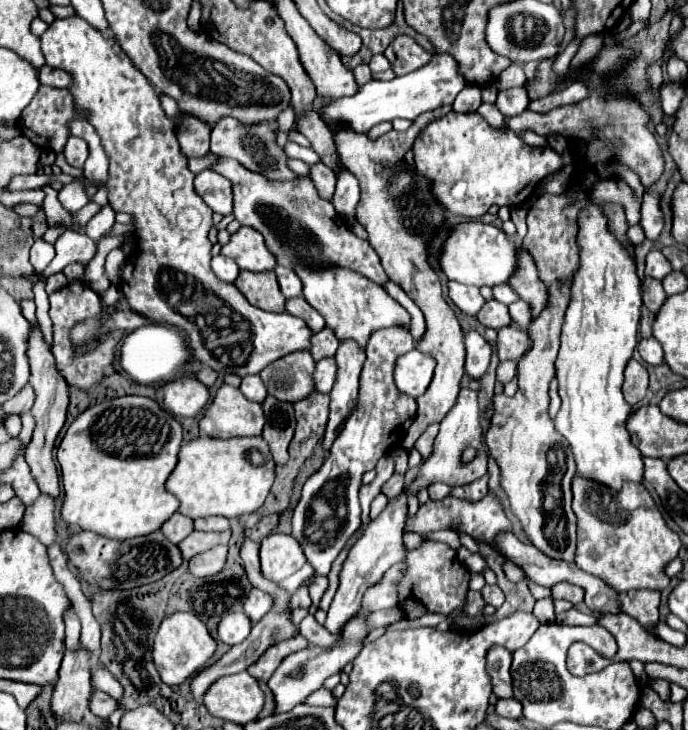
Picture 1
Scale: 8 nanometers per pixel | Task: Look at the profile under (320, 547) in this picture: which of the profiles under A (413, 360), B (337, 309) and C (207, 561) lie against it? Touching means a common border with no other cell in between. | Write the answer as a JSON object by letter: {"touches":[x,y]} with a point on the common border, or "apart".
{"A":{"touches":[393,376]},"B":{"touches":[382,329]},"C":"apart"}

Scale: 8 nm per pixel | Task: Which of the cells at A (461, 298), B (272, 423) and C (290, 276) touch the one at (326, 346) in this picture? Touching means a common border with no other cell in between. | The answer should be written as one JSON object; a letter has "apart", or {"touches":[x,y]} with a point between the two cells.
{"A":"apart","B":"apart","C":"apart"}

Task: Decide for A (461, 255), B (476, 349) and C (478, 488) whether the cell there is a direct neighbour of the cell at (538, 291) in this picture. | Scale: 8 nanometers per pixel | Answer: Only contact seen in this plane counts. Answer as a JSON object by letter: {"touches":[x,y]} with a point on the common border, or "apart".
{"A":{"touches":[516,263]},"B":"apart","C":"apart"}

